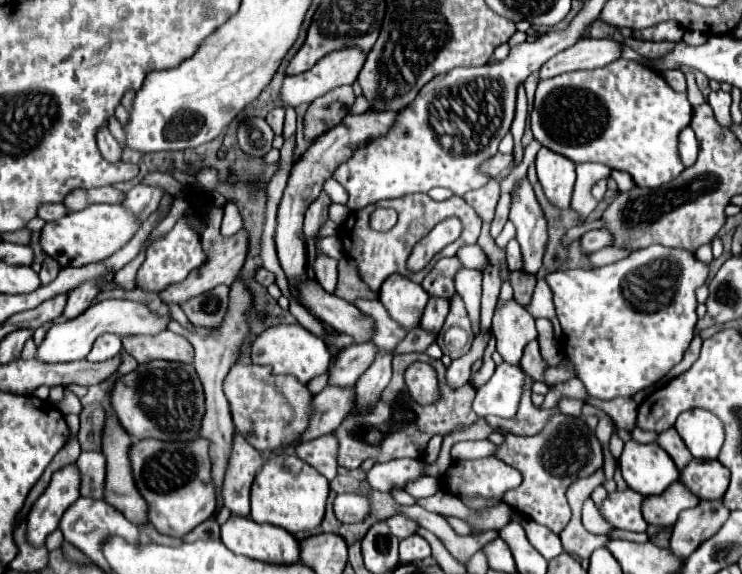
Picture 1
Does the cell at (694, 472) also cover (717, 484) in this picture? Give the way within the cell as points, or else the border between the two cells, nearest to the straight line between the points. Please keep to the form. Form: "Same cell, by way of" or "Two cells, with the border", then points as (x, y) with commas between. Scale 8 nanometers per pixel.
Same cell, by way of (718, 478)

